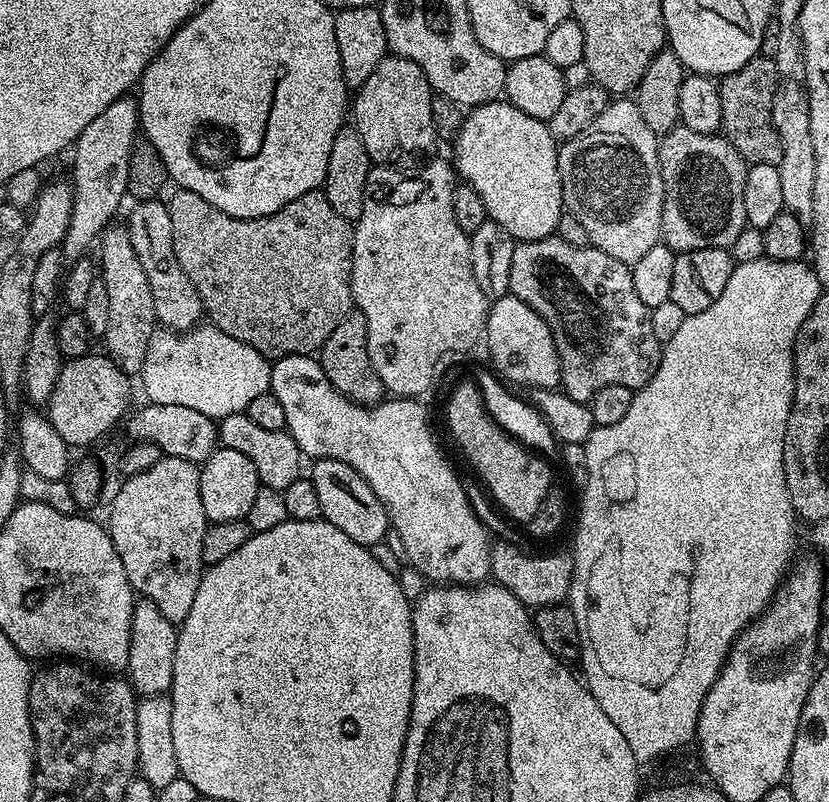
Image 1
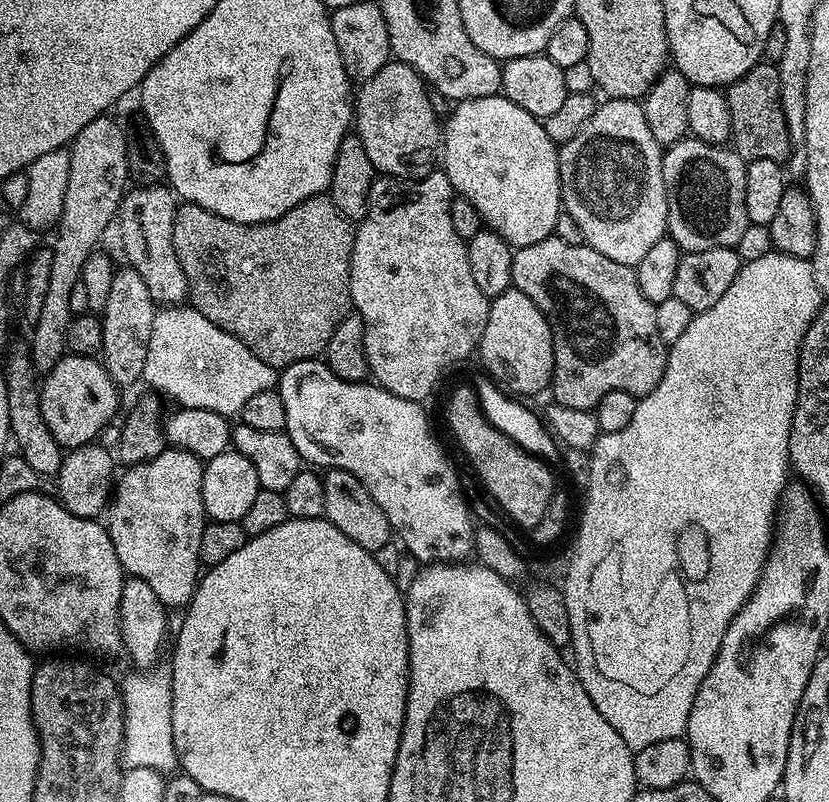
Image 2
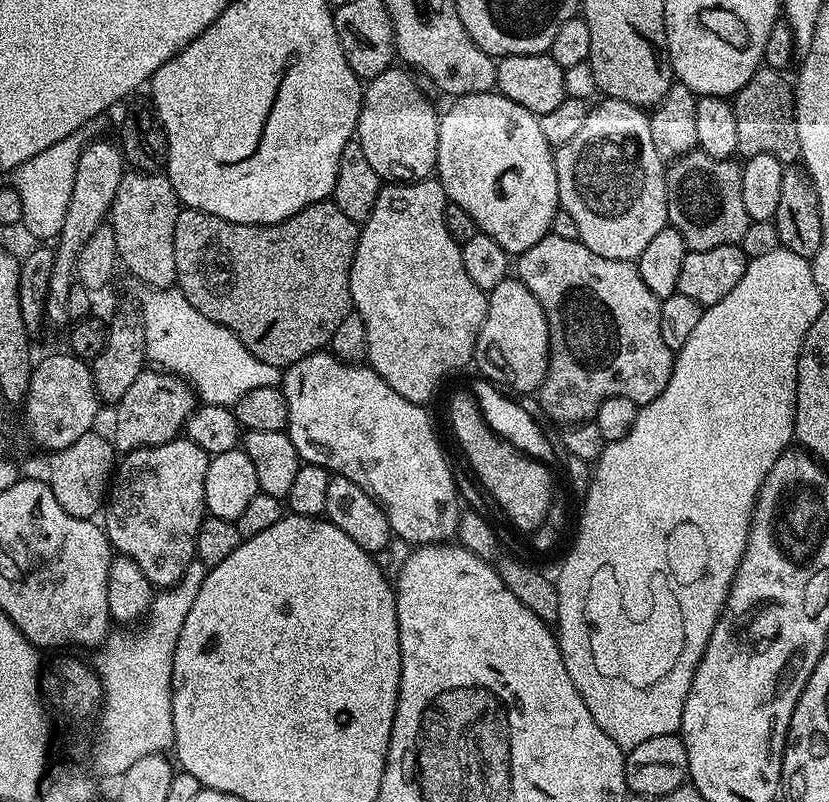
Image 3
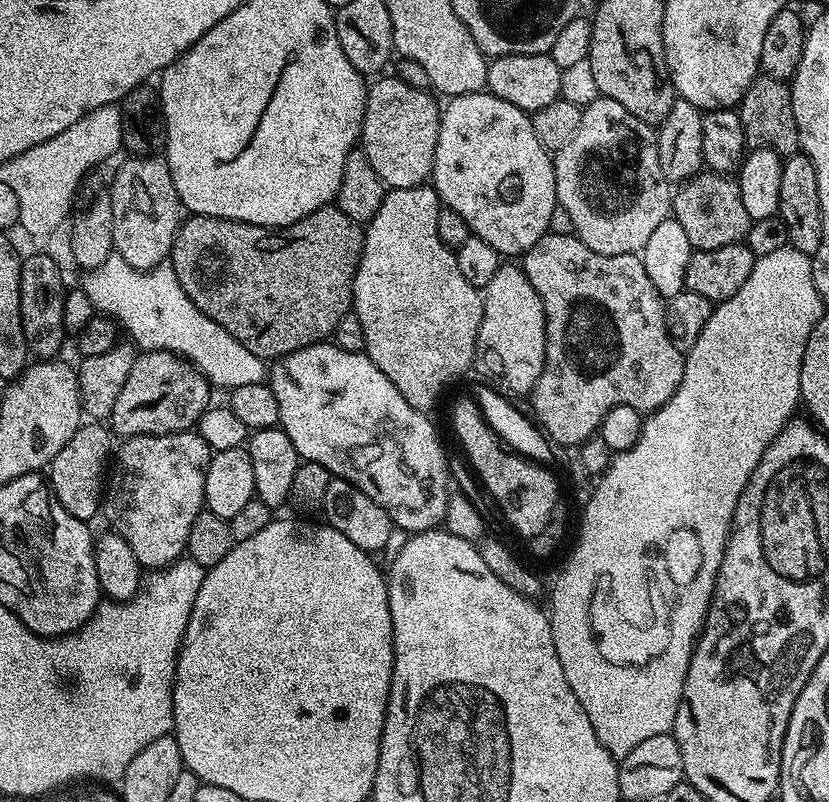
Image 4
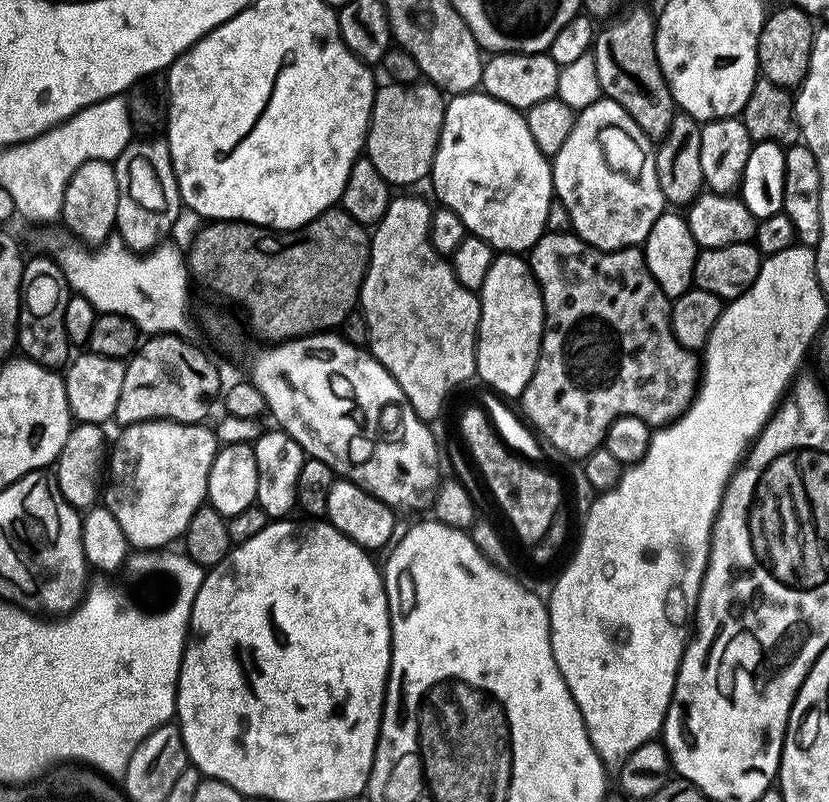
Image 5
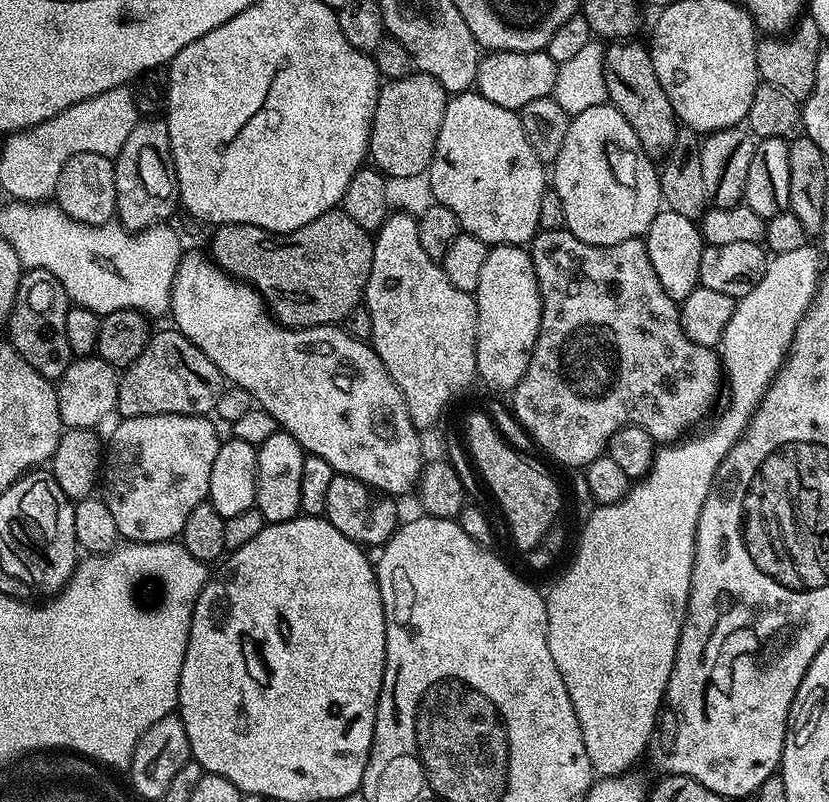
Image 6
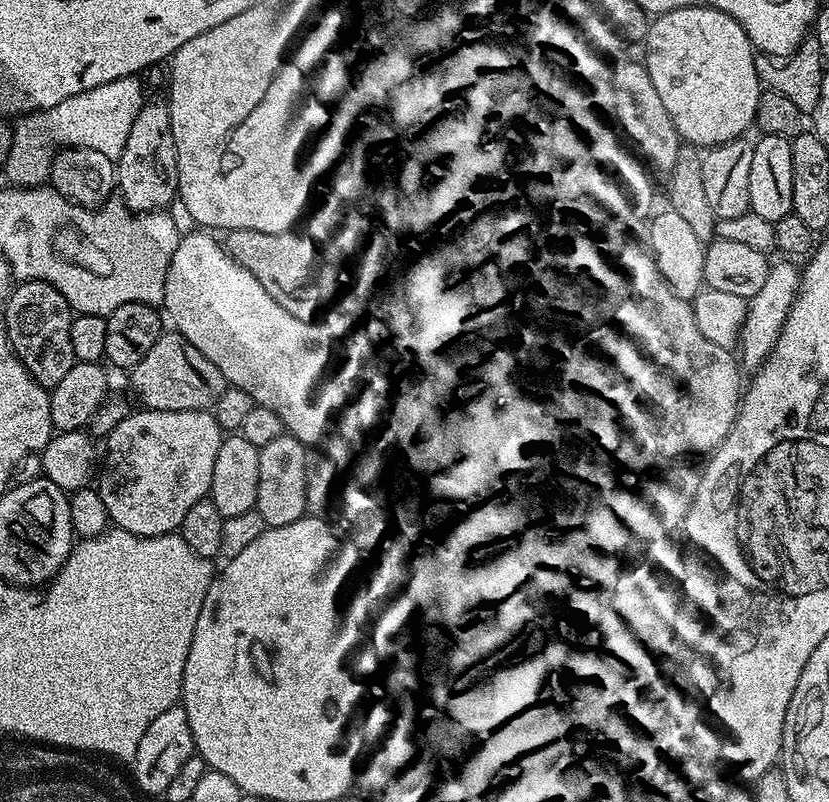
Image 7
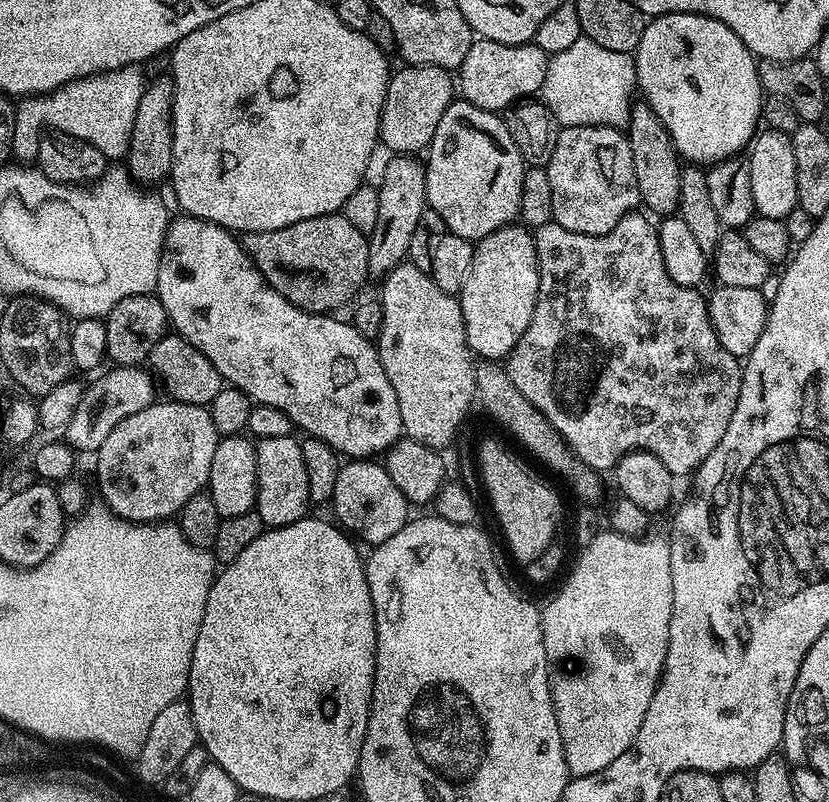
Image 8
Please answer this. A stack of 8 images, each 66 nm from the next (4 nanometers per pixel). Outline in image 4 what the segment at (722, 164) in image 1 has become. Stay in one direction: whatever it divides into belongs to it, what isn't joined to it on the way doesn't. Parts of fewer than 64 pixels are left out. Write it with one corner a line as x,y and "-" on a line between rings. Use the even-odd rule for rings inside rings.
701,170
679,185
680,193
672,196
671,215
686,230
690,246
697,252
718,250
718,246
741,243
747,237
752,219
742,206
740,185
731,175

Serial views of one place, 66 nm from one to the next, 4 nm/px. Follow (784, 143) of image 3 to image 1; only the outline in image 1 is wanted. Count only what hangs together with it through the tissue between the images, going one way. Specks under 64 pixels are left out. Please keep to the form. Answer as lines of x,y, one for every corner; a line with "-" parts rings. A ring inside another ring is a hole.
755,56
742,66
742,70
734,70
734,74
719,77
718,87
722,98
722,135
725,140
738,150
744,163
779,164
782,158
782,142
778,142
778,134
772,121
772,107
776,93
776,67
772,57

